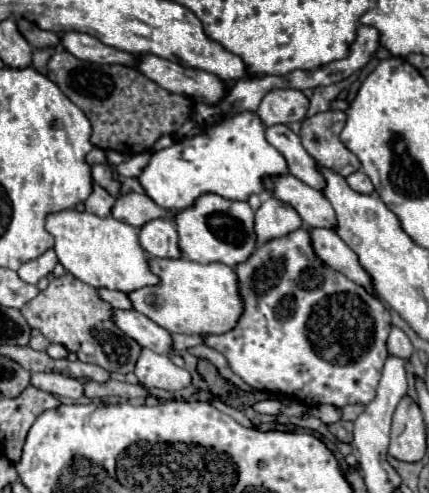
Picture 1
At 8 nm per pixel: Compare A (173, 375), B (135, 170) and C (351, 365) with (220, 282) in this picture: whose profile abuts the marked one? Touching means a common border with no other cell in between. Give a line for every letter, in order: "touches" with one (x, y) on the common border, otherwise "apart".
A: apart
B: apart
C: touches (243, 307)

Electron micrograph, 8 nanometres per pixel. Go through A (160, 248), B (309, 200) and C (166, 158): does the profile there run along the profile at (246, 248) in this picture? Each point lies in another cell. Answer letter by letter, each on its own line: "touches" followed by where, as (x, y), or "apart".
A: touches (178, 237)
B: apart
C: touches (212, 194)

